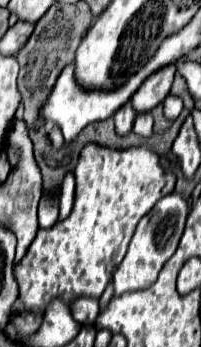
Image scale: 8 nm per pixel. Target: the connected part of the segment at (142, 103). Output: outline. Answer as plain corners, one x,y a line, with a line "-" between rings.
169,64
169,68
161,68
161,72
153,72
153,76
149,76
149,80
145,80
145,84
141,84
141,88
133,94
133,108
137,112
149,112
157,104
161,104
171,90
173,76
175,64

